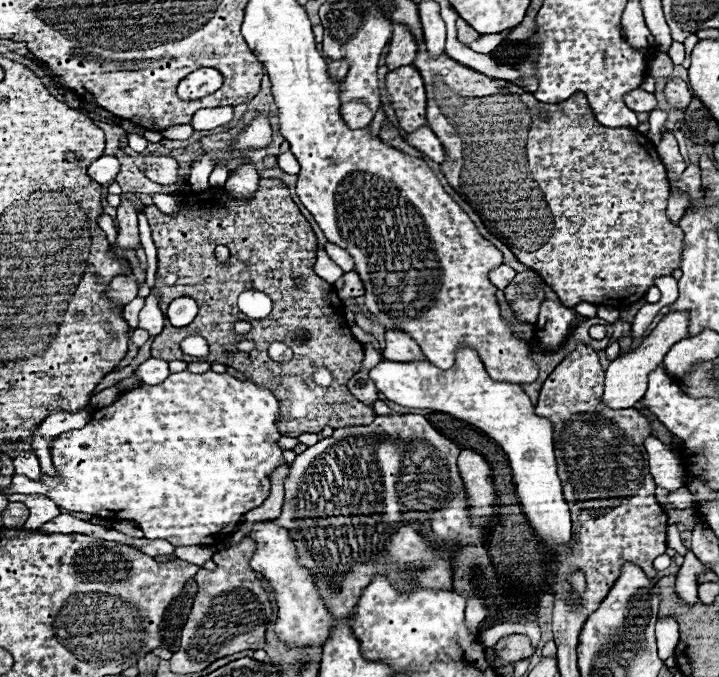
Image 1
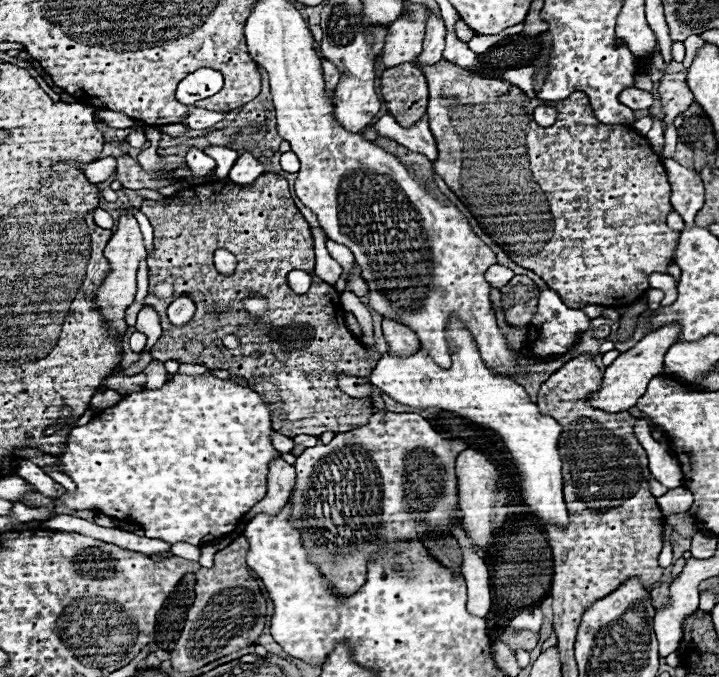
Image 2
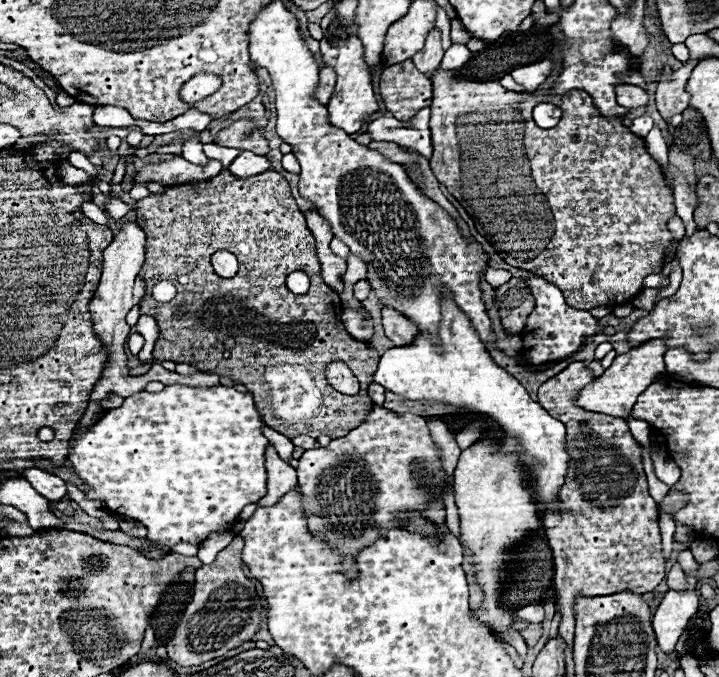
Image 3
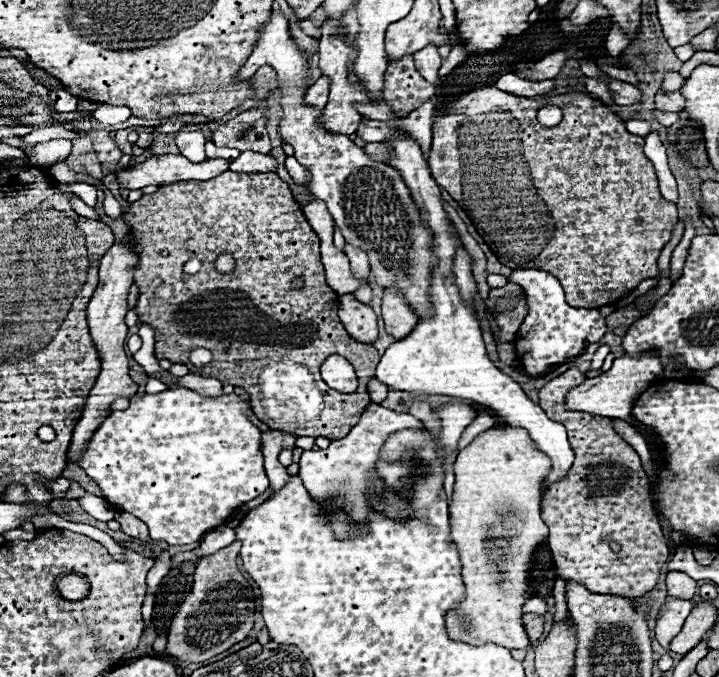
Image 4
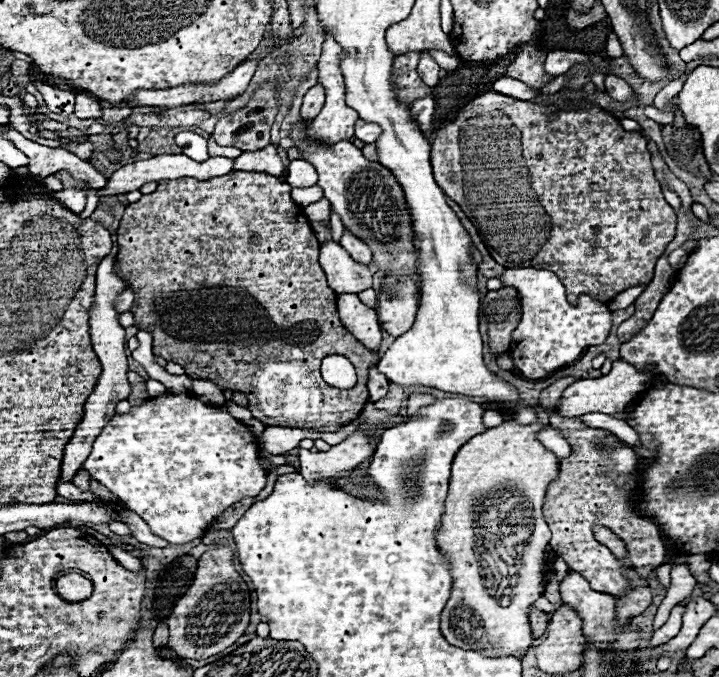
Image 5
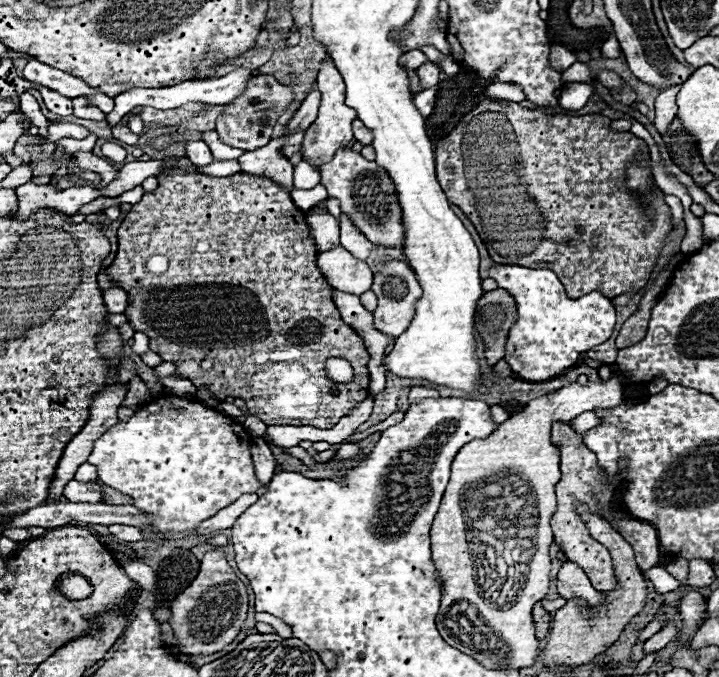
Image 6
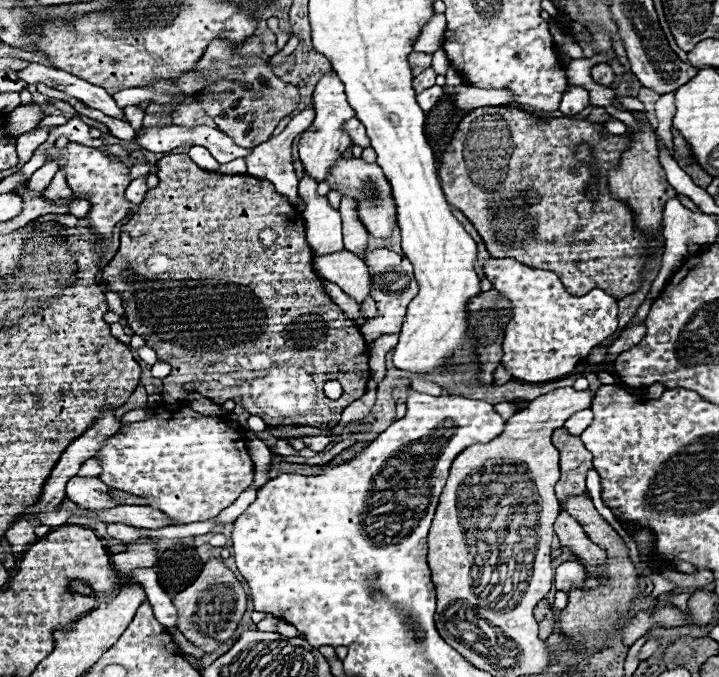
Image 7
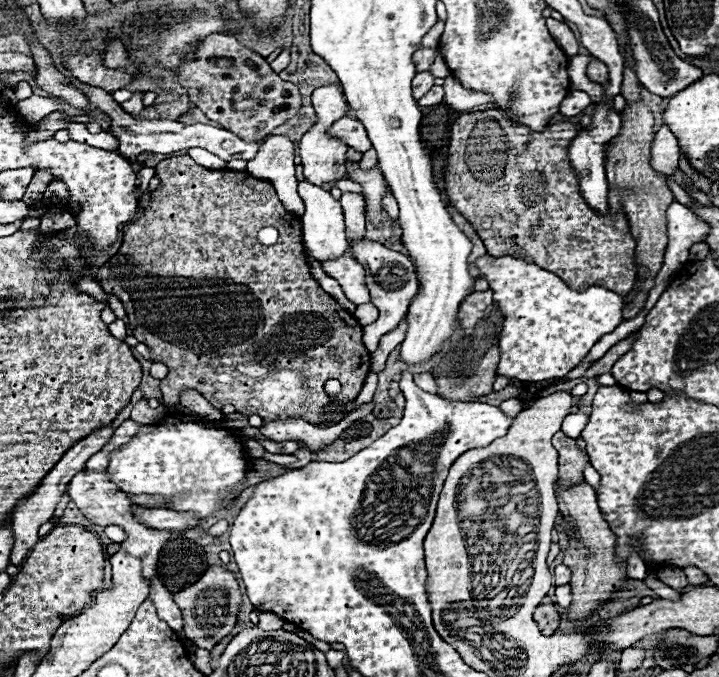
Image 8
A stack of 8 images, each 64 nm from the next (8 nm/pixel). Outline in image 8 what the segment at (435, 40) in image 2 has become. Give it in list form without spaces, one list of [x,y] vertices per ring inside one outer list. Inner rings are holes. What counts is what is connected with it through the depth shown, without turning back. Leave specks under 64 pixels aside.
[[[422,72],[422,74],[418,74],[414,80],[412,80],[412,96],[414,96],[414,100],[418,100],[420,96],[424,96],[424,92],[428,92],[428,88],[432,88],[434,86],[434,76],[432,74],[428,74],[428,72]]]

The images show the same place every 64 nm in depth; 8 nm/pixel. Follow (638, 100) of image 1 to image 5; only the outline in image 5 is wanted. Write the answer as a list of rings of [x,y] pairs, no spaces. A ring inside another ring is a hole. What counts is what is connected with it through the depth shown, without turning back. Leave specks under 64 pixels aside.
[[[606,74],[604,86],[606,86],[606,92],[608,92],[614,100],[618,100],[618,102],[626,102],[626,100],[630,100],[630,96],[634,94],[632,88],[630,88],[620,76],[614,76],[614,74]]]

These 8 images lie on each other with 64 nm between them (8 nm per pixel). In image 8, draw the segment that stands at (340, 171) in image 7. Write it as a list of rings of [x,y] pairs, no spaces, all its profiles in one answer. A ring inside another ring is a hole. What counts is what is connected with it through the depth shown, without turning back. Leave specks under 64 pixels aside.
[[[348,164],[346,166],[346,174],[350,180],[362,184],[362,196],[366,198],[366,214],[372,216],[372,224],[382,228],[382,194],[384,194],[384,176],[380,170],[372,168],[372,170],[362,170],[358,166]]]

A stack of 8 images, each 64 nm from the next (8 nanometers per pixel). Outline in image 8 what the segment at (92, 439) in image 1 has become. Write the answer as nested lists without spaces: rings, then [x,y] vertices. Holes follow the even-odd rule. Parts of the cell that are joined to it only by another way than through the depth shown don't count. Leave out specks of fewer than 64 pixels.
[[[168,414],[162,422],[144,426],[128,444],[110,454],[108,472],[112,474],[112,482],[118,484],[120,490],[130,494],[162,494],[170,500],[168,508],[172,510],[192,510],[198,518],[208,518],[214,512],[226,508],[226,504],[238,496],[232,492],[236,484],[240,484],[246,476],[246,448],[240,440],[226,428],[218,428],[212,424],[196,424],[186,422],[182,416]]]

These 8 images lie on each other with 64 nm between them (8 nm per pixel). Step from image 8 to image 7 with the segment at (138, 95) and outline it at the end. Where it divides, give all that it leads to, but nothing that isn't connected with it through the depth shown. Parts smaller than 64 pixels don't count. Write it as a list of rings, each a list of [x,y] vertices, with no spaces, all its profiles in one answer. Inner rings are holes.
[[[132,106],[132,108],[124,108],[124,114],[128,118],[128,122],[132,124],[132,128],[140,128],[142,118],[144,118],[144,110],[140,106]]]

